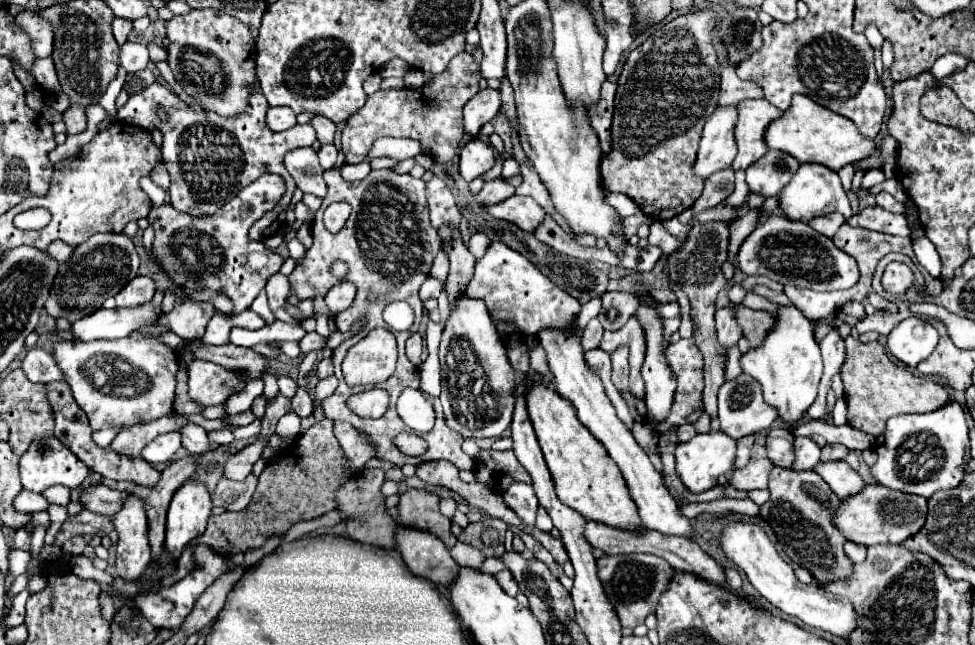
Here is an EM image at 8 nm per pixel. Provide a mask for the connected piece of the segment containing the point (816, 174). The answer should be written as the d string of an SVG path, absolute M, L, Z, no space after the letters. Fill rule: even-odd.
M803 163L797 169L797 173L793 175L793 179L781 189L779 209L791 221L811 221L819 215L827 215L833 211L843 213L847 219L851 217L851 205L849 205L847 193L841 187L839 175L831 169L827 169L823 165L815 165L815 163Z

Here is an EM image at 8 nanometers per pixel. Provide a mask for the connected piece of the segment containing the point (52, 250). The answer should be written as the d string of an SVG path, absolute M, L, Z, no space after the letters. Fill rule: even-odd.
M57 241L57 243L51 243L51 245L47 247L47 253L49 253L57 263L63 263L63 261L67 261L67 259L71 257L73 249L75 249L75 247L69 247L69 245Z

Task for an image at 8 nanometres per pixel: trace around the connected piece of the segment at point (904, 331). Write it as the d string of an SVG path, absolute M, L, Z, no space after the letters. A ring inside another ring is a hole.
M919 317L901 321L887 337L887 347L901 363L915 369L937 345L937 329Z

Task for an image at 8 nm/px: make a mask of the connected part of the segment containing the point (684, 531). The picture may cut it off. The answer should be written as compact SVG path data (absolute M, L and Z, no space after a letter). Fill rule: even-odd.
M593 297L589 303L585 303L581 307L581 313L577 315L575 329L571 329L571 331L541 331L539 333L539 341L543 343L543 347L547 351L549 369L551 369L553 379L555 379L555 391L575 407L577 419L591 431L591 435L599 443L603 443L603 447L607 449L611 459L619 465L619 469L625 477L625 483L631 491L631 497L639 507L639 515L641 515L645 527L655 529L663 535L671 535L671 537L677 535L677 537L693 539L695 531L693 531L691 521L679 513L679 505L673 499L673 495L669 493L667 485L663 483L661 473L655 471L649 455L635 443L635 437L631 435L631 431L619 421L619 417L615 415L615 407L607 399L599 377L585 363L585 357L583 357L585 353L581 347L581 333L583 333L585 325L589 323L589 319L599 313L599 309L601 309L601 297Z

